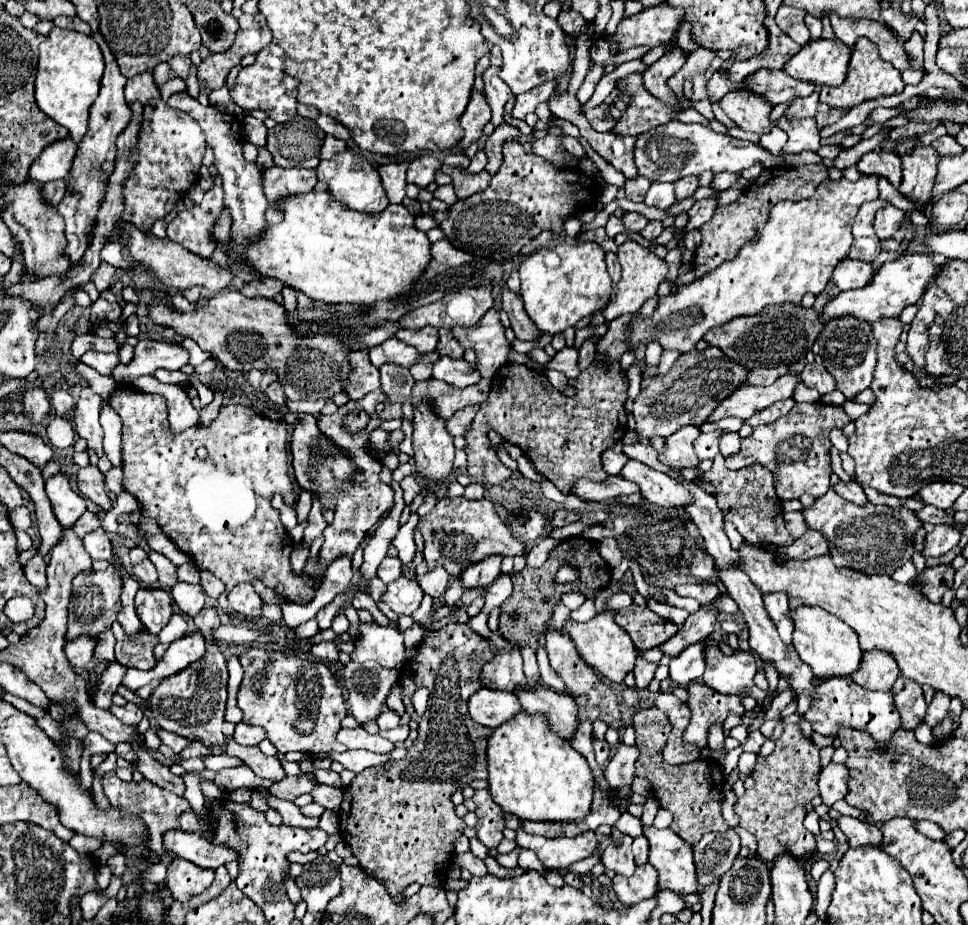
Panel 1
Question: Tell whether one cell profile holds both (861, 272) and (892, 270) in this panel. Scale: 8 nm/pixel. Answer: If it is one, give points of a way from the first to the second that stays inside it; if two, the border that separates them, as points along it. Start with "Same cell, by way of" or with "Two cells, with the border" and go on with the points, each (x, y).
Two cells, with the border (841, 292), (857, 290), (866, 287), (871, 282), (871, 279), (873, 279), (876, 272)

